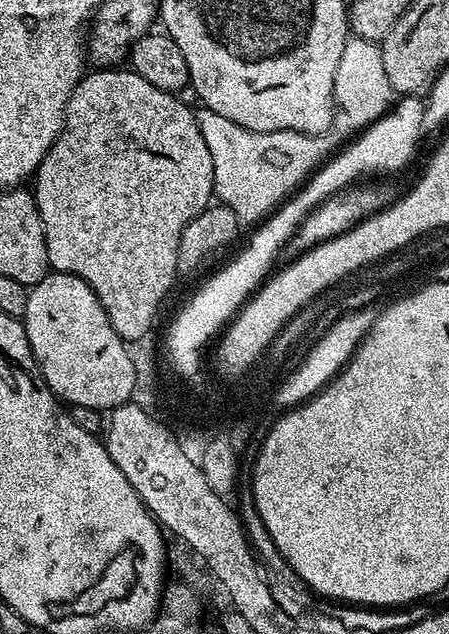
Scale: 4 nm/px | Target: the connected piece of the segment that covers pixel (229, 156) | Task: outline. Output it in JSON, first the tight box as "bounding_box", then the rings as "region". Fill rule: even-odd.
{"bounding_box":[195,36,397,223],"region":[[[358,36],[348,37],[345,52],[341,52],[341,64],[337,64],[333,92],[335,122],[325,134],[302,134],[292,130],[253,132],[249,128],[241,128],[241,124],[233,124],[233,120],[225,120],[225,116],[212,110],[195,110],[197,128],[201,128],[201,136],[205,136],[205,145],[209,147],[209,156],[213,156],[214,197],[222,205],[233,208],[240,223],[262,223],[348,139],[392,109],[391,101],[396,101],[397,95],[393,84],[389,84],[389,76],[385,76],[381,49],[374,41]]]}

